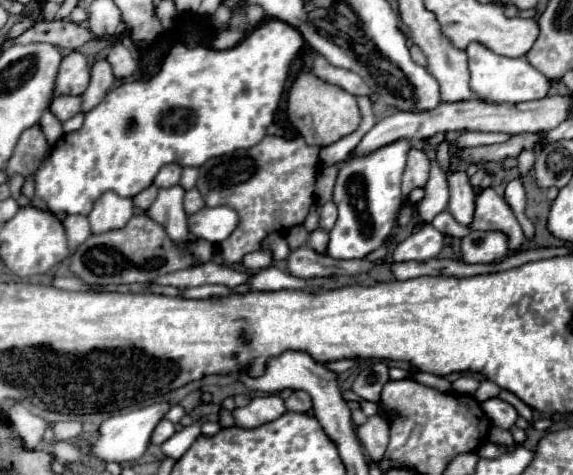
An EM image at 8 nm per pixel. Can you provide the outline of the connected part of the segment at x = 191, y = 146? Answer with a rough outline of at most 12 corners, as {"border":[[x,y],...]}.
{"border":[[305,41],[173,45],[35,173],[53,213],[257,145]]}

